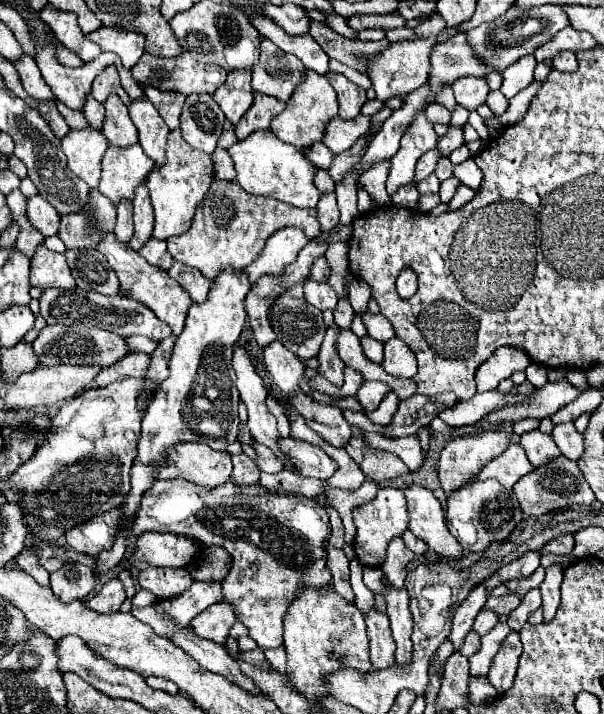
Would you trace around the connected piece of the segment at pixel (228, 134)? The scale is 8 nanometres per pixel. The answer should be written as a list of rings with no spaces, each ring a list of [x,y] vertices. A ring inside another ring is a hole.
[[[228,120],[224,122],[224,130],[222,130],[222,136],[218,140],[218,146],[220,148],[230,148],[232,144],[236,144],[238,138],[236,138],[236,132],[234,132],[234,124],[230,124]]]

